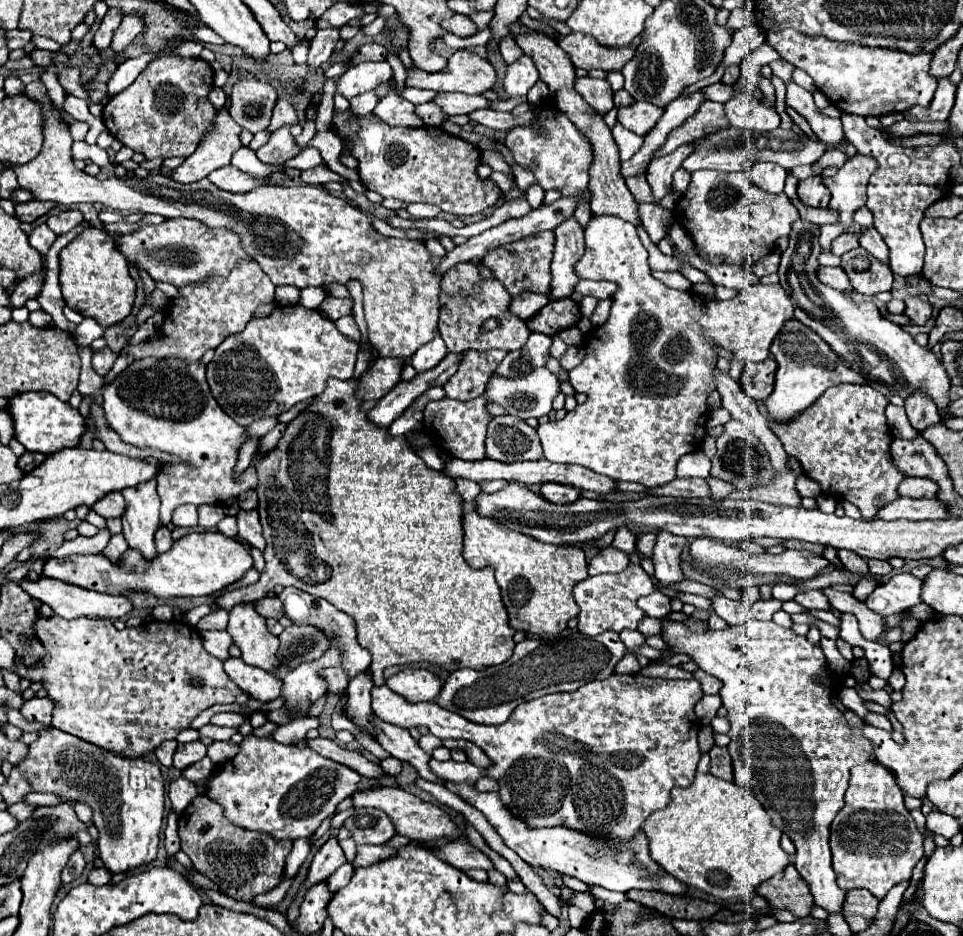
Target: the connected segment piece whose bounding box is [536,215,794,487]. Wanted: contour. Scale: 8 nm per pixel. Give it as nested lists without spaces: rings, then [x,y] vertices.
[[[594,215],[584,231],[586,253],[576,263],[580,279],[616,281],[618,293],[612,299],[610,317],[587,337],[586,359],[568,373],[570,385],[586,395],[586,401],[564,419],[538,425],[544,457],[552,463],[576,463],[616,481],[636,481],[646,487],[660,487],[676,479],[676,463],[682,455],[700,449],[706,435],[706,399],[716,389],[716,349],[742,349],[754,335],[754,347],[768,349],[782,325],[794,317],[792,301],[780,285],[752,285],[728,301],[702,301],[692,291],[676,291],[650,275],[648,251],[632,225],[620,217]]]

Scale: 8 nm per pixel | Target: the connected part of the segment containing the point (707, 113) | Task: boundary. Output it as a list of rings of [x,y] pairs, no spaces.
[[[704,101],[700,105],[700,109],[678,129],[674,129],[674,133],[668,135],[664,147],[656,153],[656,157],[662,157],[666,153],[672,153],[676,147],[684,145],[684,143],[692,143],[696,139],[700,139],[704,133],[716,131],[716,129],[724,129],[728,127],[728,119],[724,117],[724,105],[722,103],[714,103],[714,101]]]

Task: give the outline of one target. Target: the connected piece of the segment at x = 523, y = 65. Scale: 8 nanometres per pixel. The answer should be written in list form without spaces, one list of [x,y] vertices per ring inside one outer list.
[[[522,55],[520,59],[508,65],[508,71],[504,77],[504,91],[510,97],[520,97],[520,95],[526,95],[536,81],[538,81],[538,71],[534,61],[528,55]]]

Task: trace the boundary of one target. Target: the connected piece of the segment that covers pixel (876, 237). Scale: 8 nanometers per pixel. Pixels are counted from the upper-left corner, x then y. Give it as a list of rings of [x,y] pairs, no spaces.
[[[862,227],[858,235],[860,235],[860,237],[858,237],[860,247],[864,247],[866,251],[870,251],[876,259],[888,263],[888,249],[886,249],[886,243],[882,241],[880,233],[878,233],[874,227]]]

